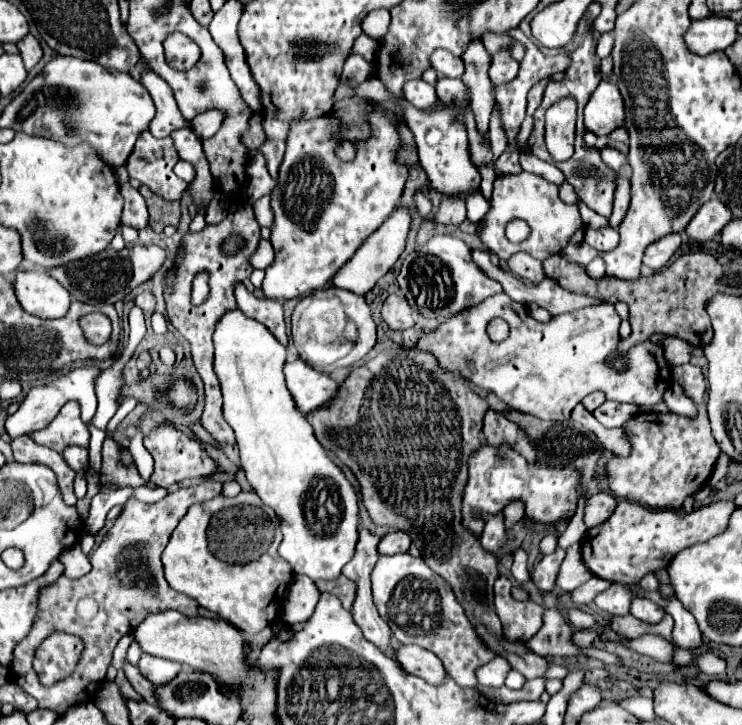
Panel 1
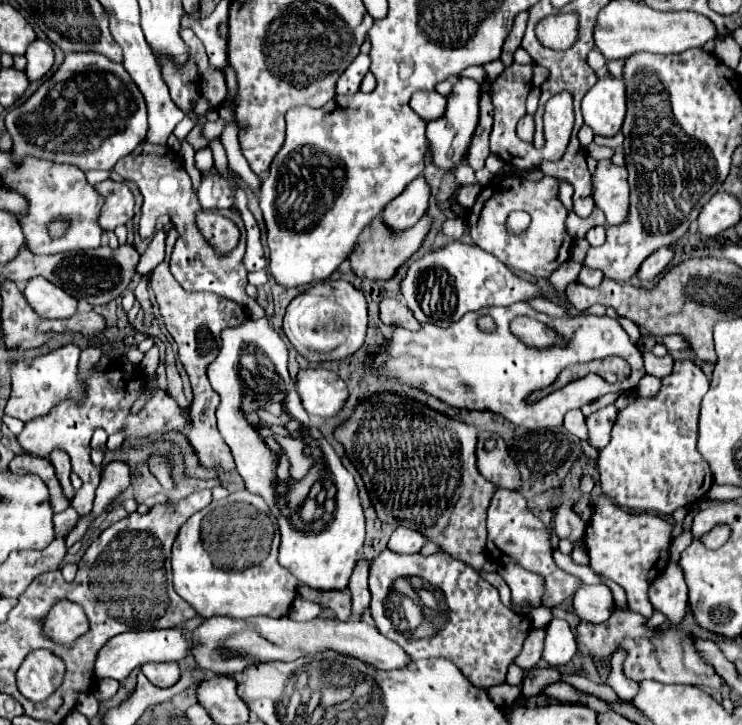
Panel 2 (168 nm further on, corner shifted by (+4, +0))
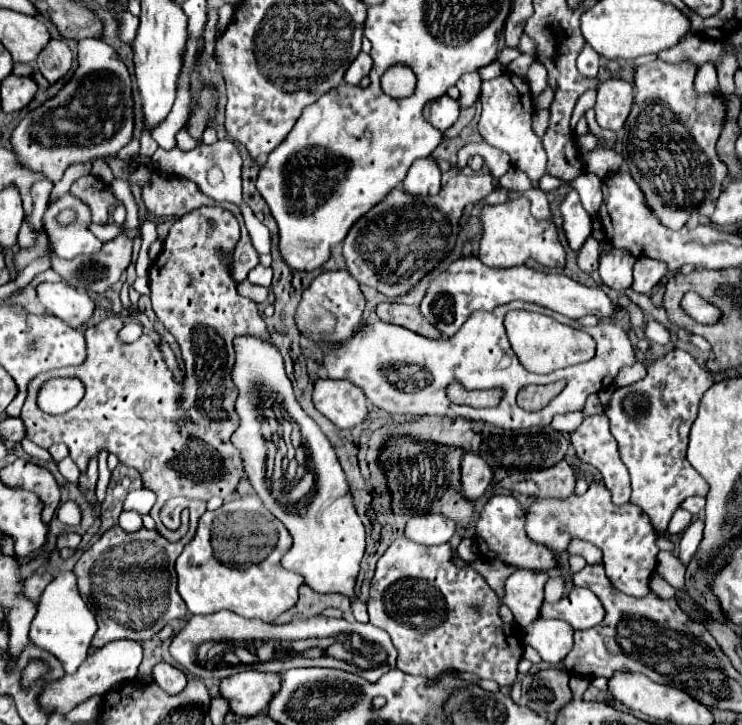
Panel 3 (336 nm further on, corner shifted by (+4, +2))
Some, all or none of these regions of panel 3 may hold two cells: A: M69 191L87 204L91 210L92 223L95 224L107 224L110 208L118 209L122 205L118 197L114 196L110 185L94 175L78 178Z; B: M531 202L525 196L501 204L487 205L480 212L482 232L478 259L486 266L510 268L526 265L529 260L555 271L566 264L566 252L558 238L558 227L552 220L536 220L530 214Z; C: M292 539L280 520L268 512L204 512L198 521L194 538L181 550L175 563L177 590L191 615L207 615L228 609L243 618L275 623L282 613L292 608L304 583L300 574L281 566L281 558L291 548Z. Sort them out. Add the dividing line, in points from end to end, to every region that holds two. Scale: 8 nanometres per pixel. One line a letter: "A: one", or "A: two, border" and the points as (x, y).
A: one
B: one
C: one

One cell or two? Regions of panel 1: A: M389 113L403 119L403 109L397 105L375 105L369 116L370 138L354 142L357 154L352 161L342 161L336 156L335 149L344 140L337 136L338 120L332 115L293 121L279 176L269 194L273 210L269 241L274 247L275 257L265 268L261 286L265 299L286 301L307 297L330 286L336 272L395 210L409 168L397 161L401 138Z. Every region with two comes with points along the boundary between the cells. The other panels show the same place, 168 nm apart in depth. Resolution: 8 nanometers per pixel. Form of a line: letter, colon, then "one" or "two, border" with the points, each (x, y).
A: one

